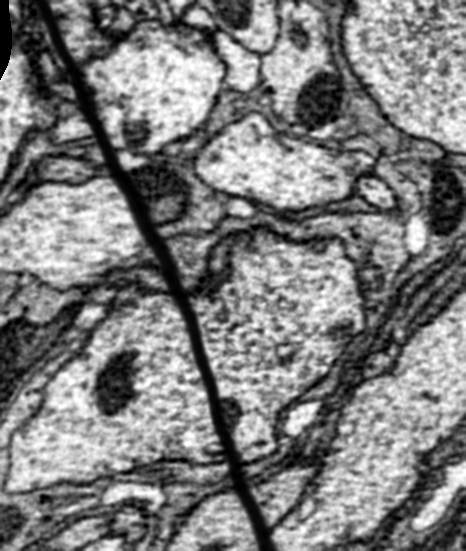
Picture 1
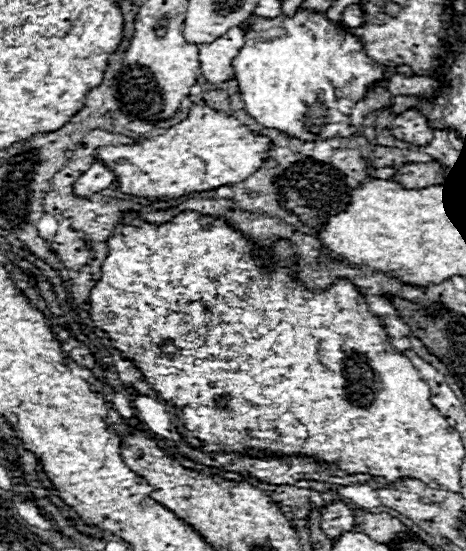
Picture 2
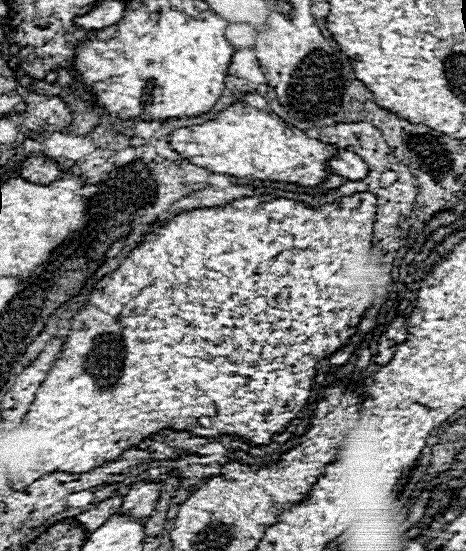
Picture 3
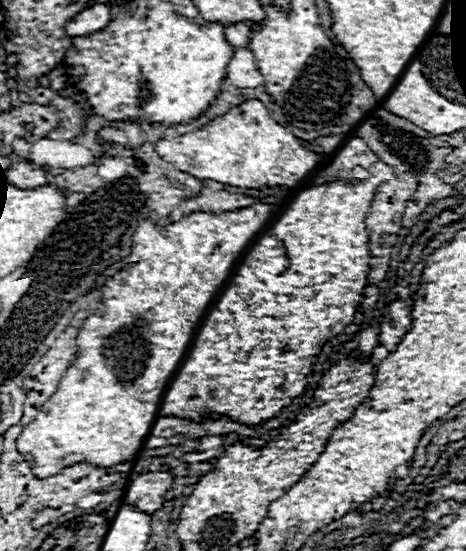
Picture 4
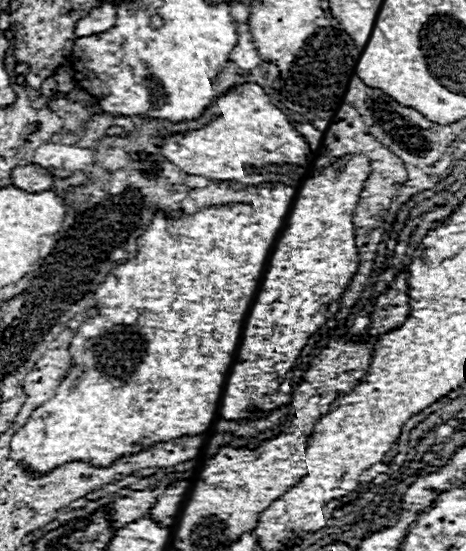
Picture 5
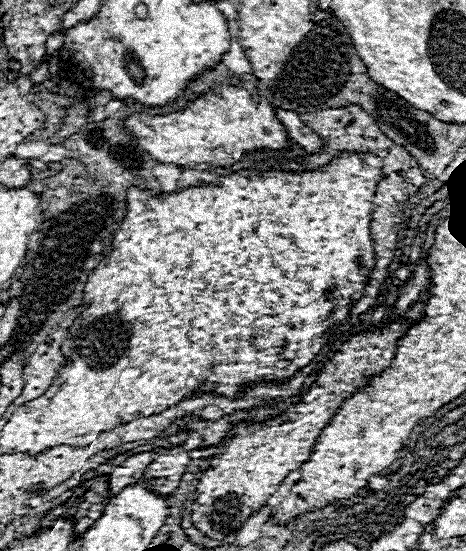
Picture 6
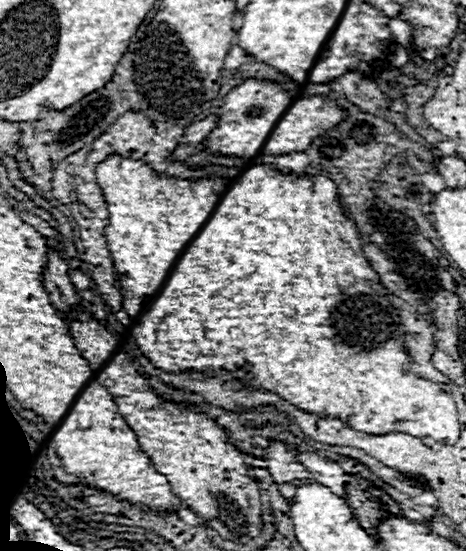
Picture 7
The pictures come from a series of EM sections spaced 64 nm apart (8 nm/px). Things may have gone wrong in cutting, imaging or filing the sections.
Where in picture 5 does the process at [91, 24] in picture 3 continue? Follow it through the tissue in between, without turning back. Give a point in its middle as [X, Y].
[103, 19]

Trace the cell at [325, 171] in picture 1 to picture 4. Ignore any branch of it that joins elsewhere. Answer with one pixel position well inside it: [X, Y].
[248, 148]

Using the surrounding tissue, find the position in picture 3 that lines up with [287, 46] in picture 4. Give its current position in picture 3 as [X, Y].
[282, 38]

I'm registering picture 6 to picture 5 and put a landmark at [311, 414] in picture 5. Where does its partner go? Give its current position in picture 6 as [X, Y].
[324, 418]

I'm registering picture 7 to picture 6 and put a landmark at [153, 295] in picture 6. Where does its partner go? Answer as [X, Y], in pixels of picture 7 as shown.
[306, 285]

